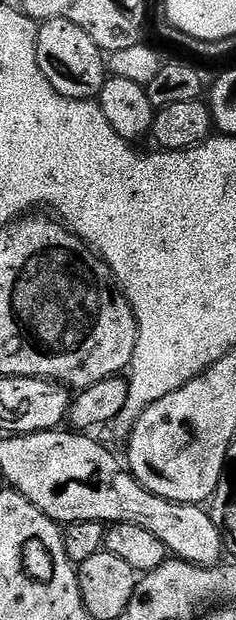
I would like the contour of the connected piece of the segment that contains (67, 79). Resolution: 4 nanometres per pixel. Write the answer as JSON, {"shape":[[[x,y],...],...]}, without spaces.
{"shape":[[[53,19],[39,25],[37,63],[56,91],[72,101],[98,98],[103,82],[109,76],[103,50],[93,43],[93,39],[89,39],[89,35],[85,35],[85,31],[81,31],[81,27],[77,27],[77,23],[69,23],[69,19]]]}

